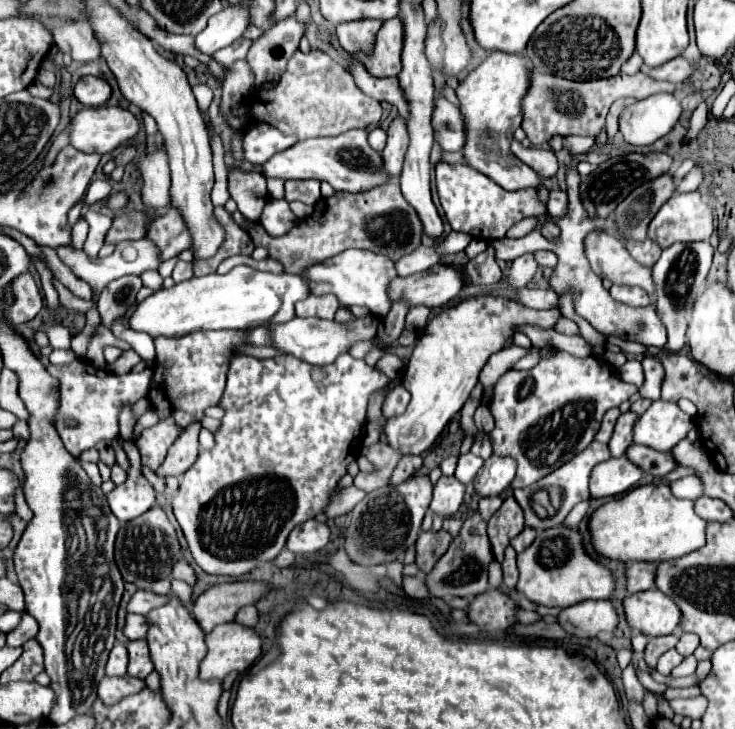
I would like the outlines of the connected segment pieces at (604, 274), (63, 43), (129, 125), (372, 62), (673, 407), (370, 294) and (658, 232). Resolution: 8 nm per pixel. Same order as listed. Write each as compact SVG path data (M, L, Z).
M590 231L584 239L584 253L588 257L588 263L592 267L592 271L602 277L602 279L610 279L616 285L638 285L642 289L646 289L646 293L652 297L652 271L644 265L640 265L638 261L632 259L632 255L626 251L624 243L620 239L616 239L614 235L606 233L606 231Z
M84 21L80 23L68 23L54 31L54 43L60 49L60 53L72 55L74 61L88 63L100 59L100 41L94 35L92 27Z
M102 105L102 107L88 107L82 109L72 121L70 121L72 133L70 133L70 145L74 145L80 151L86 153L110 153L116 147L124 145L126 141L134 139L140 131L140 119L130 113L128 109L122 107L110 107L110 105Z
M398 17L384 21L374 39L374 51L370 57L366 53L354 53L352 57L374 77L394 77L400 73L400 49L402 49L402 25Z
M654 401L634 425L634 443L650 445L656 451L670 451L692 429L694 419L680 411L676 403Z
M346 249L340 255L334 255L332 259L310 265L308 269L302 271L302 277L308 281L312 295L332 293L338 297L340 305L368 307L376 317L384 317L390 311L386 287L392 281L392 277L396 277L396 269L394 263L388 261L388 257L380 257L364 249Z
M674 193L656 213L648 227L648 237L660 245L660 249L668 249L672 243L692 243L692 241L708 241L714 233L714 209L706 203L706 199L694 193Z

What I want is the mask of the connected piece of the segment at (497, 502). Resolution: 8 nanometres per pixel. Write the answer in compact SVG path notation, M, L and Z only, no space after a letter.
M484 497L478 501L478 513L484 521L488 521L502 505L502 497Z

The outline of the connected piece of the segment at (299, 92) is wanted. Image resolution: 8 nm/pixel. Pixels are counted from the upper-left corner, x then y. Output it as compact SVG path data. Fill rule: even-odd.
M300 49L288 61L288 67L276 87L254 91L250 95L250 119L268 123L284 135L296 135L298 141L340 135L350 129L366 129L382 117L382 107L362 93L354 77L326 53L312 49L308 55Z

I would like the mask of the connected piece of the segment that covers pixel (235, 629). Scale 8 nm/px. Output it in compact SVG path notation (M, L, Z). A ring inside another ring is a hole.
M236 621L216 625L206 633L208 655L200 663L202 679L224 679L230 671L242 673L262 653L262 639L252 627Z

